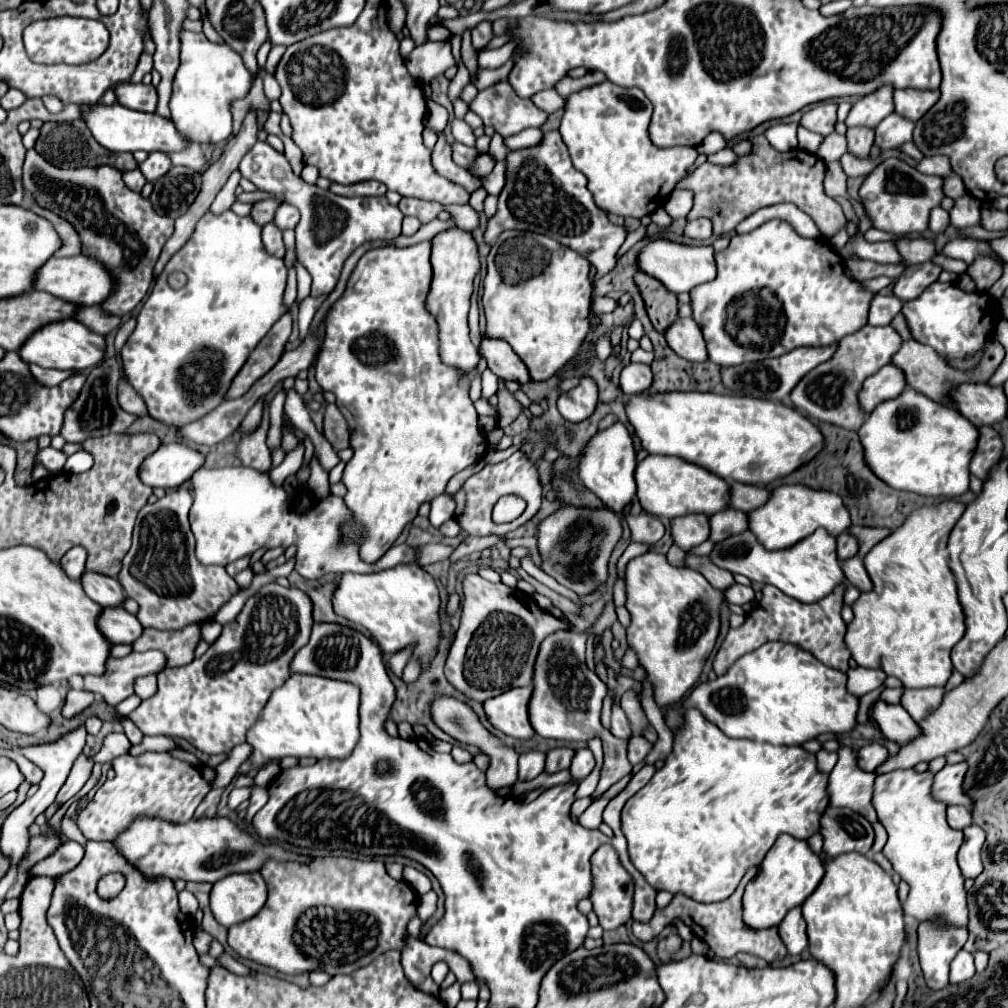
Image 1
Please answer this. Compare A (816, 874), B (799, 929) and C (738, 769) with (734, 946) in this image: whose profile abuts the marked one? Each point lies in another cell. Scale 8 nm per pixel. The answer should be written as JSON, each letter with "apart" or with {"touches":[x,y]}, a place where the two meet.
{"A":{"touches":[742,908]},"B":{"touches":[781,941]},"C":{"touches":[720,900]}}

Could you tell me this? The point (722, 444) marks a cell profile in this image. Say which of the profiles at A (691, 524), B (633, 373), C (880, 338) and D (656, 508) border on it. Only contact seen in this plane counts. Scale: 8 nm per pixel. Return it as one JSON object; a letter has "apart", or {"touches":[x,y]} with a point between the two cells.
{"A":"apart","B":{"touches":[637,393]},"C":{"touches":[802,412]},"D":{"touches":[694,463]}}

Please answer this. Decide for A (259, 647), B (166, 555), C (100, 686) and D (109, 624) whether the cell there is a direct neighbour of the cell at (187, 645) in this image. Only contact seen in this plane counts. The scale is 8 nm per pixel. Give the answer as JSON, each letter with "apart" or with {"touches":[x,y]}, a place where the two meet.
{"A":{"touches":[179,666]},"B":{"touches":[171,629]},"C":{"touches":[154,649]},"D":{"touches":[138,636]}}

